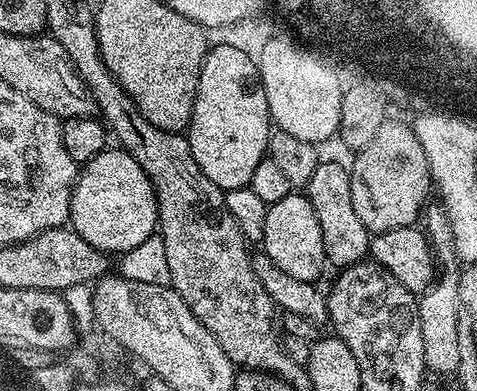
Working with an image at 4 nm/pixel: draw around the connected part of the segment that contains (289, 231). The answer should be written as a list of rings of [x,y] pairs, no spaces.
[[[300,191],[289,192],[287,198],[269,205],[267,222],[263,225],[263,238],[259,244],[267,258],[279,266],[279,270],[284,270],[294,278],[317,282],[320,281],[321,271],[327,268],[319,218],[315,218],[315,210],[311,210],[308,195]]]

